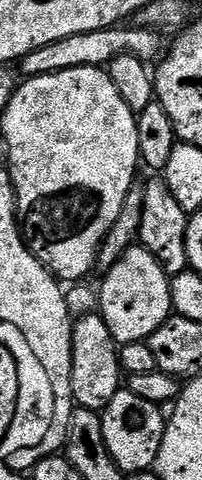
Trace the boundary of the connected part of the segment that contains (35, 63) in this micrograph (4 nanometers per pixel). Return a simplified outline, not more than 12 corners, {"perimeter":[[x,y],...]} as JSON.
{"perimeter":[[112,26],[55,40],[26,58],[22,75],[108,67],[130,54],[162,57],[155,29]]}

